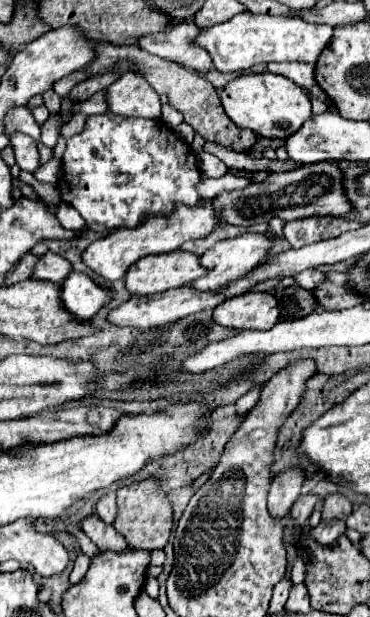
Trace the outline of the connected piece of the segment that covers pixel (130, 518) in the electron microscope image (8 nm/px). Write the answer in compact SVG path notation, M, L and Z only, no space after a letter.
M146 480L140 484L124 486L116 492L118 496L118 516L114 528L128 540L130 548L138 550L156 550L164 548L172 530L172 506L168 496L158 488L154 480Z

